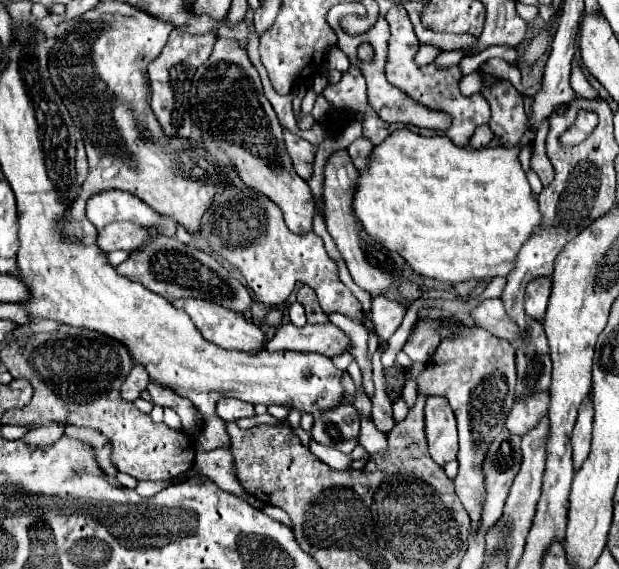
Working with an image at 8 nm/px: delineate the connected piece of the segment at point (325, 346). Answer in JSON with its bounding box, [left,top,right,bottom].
[268,322,350,358]

